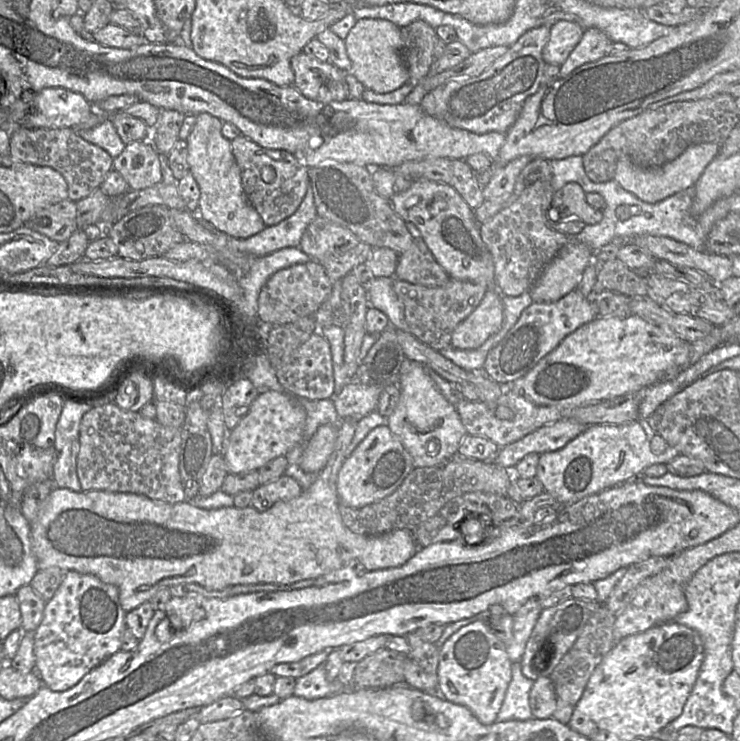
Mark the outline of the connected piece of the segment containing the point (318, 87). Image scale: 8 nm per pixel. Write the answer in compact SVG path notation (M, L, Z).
M303 51L291 58L293 86L308 99L330 103L349 97L345 72L329 61L320 62Z

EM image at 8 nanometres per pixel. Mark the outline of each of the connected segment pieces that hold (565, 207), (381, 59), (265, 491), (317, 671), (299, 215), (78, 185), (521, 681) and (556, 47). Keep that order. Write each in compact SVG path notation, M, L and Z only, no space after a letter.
M573 182L564 185L554 193L549 208L549 220L552 213L551 207L570 218L579 218L587 225L597 224L603 218L601 210L595 209L587 203L586 193L582 187Z
M385 19L356 20L344 40L351 61L350 73L365 87L376 93L389 93L409 82L409 72L403 60L404 31Z
M287 475L260 485L253 491L251 506L260 512L270 509L278 501L288 501L298 497L303 489L299 483Z
M323 662L310 673L296 679L293 695L307 700L315 700L349 689L352 689L351 684L347 685L339 678L334 681L327 680L325 662Z
M309 184L300 206L291 216L276 225L266 226L249 238L227 235L228 243L232 248L253 258L266 256L286 247L299 247L304 231L316 217L314 195Z
M24 126L12 129L9 156L14 161L51 167L59 172L67 182L68 198L74 202L99 188L108 172L113 169L114 160L107 151L87 142L71 128L45 129Z
M512 662L512 678L497 715L498 722L529 720L533 718L529 706L529 694L534 681L526 678L519 662Z
M559 20L550 26L550 36L542 51L547 65L561 66L580 42L584 29L577 23Z

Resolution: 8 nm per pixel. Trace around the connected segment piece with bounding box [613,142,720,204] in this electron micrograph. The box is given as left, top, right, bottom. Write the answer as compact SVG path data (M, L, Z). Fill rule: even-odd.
M709 142L689 146L674 160L656 168L642 168L633 163L627 155L622 155L617 161L613 180L626 191L646 203L657 203L665 198L693 187L706 167L719 154L720 144Z

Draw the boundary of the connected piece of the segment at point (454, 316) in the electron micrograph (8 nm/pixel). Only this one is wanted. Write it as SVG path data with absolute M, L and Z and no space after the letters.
M396 278L393 289L404 305L404 316L410 332L436 351L450 346L456 326L474 311L488 290L486 286L454 278L441 287L411 284Z

